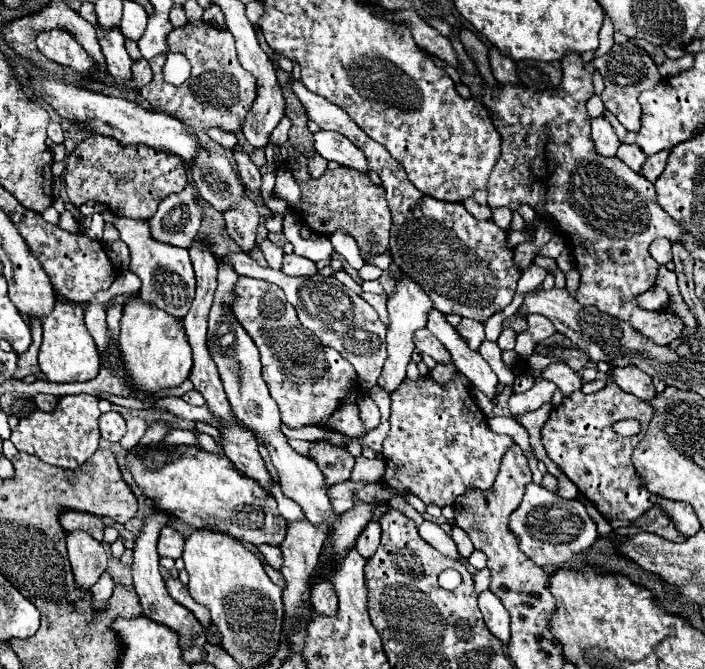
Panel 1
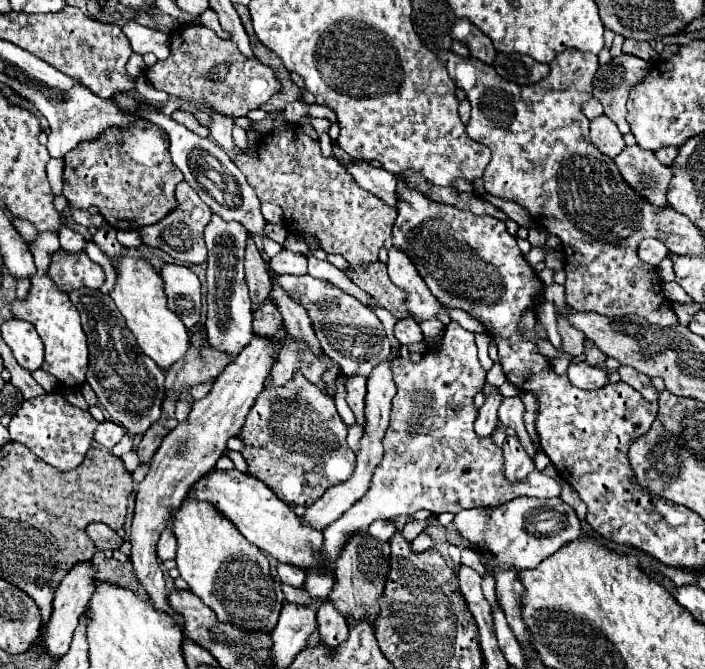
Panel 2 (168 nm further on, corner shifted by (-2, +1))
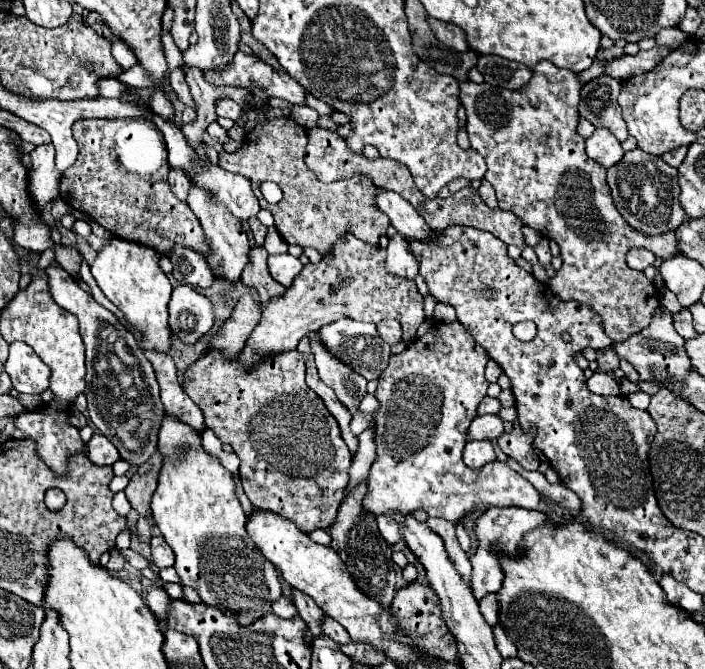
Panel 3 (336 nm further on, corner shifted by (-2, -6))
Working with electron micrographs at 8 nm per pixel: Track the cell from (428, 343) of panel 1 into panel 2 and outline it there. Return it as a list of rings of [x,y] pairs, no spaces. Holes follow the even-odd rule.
[[[403,318],[403,320],[397,320],[395,324],[395,338],[405,344],[405,346],[411,346],[415,342],[421,342],[423,340],[423,332],[419,328],[419,324],[413,320],[413,318]]]

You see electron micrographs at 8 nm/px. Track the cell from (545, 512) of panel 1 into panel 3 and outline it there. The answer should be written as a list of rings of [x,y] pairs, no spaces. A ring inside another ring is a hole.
[[[487,509],[481,517],[477,517],[475,525],[473,525],[473,533],[477,537],[477,549],[471,557],[471,565],[473,565],[473,577],[471,577],[471,585],[473,585],[473,595],[475,599],[485,597],[487,593],[497,593],[503,585],[503,569],[501,569],[501,559],[503,557],[521,557],[523,555],[523,537],[541,527],[541,523],[551,521],[547,513],[541,511],[531,511],[531,509]]]

